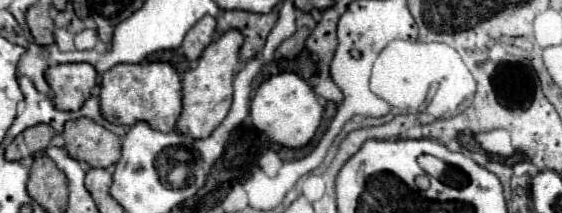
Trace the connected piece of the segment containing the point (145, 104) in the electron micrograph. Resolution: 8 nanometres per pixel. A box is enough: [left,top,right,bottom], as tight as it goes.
[100,62,182,132]

